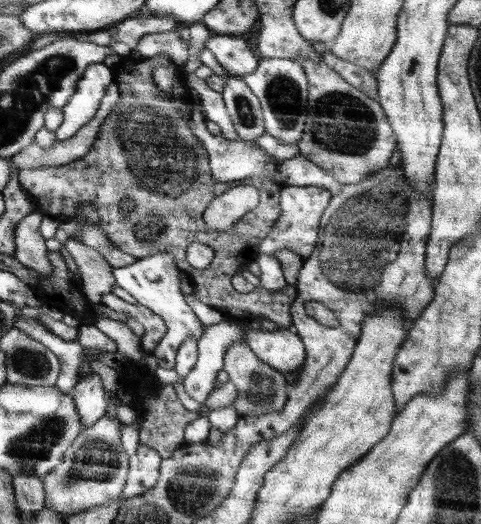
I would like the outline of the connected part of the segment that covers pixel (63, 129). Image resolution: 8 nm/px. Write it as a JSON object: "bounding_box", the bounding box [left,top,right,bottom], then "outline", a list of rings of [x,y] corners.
{"bounding_box":[54,62,114,141],"outline":[[[104,62],[90,65],[77,82],[75,93],[61,108],[62,125],[54,132],[58,141],[68,140],[96,114],[107,86],[113,82],[114,70]]]}

